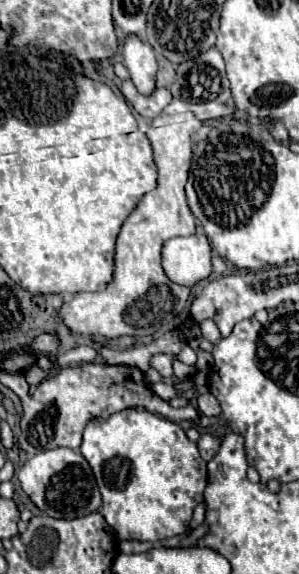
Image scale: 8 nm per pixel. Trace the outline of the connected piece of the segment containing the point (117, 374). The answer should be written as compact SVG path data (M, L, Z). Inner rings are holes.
M87 364L83 368L63 368L55 376L43 380L37 390L29 396L23 396L23 418L21 434L17 440L19 450L35 456L37 452L51 448L79 448L83 428L93 418L109 418L111 414L125 408L143 408L153 414L161 414L173 422L193 422L199 418L199 412L193 406L171 408L145 384L143 372L129 366L109 366L109 364ZM131 374L137 374L137 382Z

